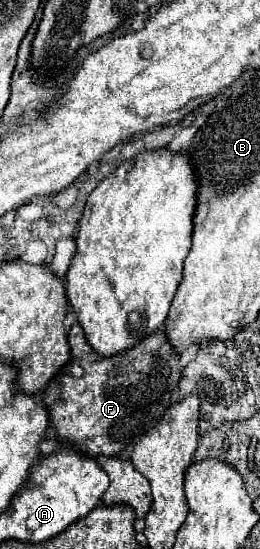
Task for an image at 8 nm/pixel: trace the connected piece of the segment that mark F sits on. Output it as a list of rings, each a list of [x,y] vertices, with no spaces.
[[[78,323],[70,327],[68,343],[72,349],[70,361],[62,367],[62,371],[54,377],[54,381],[50,381],[50,385],[42,393],[42,399],[50,413],[50,423],[62,441],[72,443],[84,455],[116,455],[128,443],[136,443],[144,433],[148,433],[168,409],[170,397],[178,389],[178,381],[182,377],[182,367],[178,365],[180,355],[174,351],[174,347],[170,347],[164,331],[152,333],[146,337],[144,343],[112,357],[100,357],[88,345],[84,331]]]

